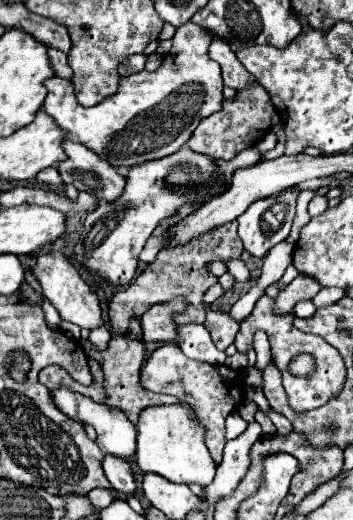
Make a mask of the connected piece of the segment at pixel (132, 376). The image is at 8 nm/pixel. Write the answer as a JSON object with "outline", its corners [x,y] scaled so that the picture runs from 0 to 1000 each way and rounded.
{"outline":[[[365,646],[360,650],[326,650],[297,677],[269,677],[269,685],[263,685],[286,700],[286,712],[292,712],[292,723],[297,723],[297,735],[292,735],[292,750],[297,750],[297,762],[303,762],[297,777],[314,781],[314,785],[348,788],[354,800],[377,815],[388,815],[394,792],[411,788],[411,785],[422,785],[422,781],[445,781],[445,777],[513,777],[490,762],[433,758],[433,754],[411,750],[394,738],[394,712],[399,712],[399,700],[405,700],[405,685],[411,685],[405,658],[399,654],[371,654]]]}

